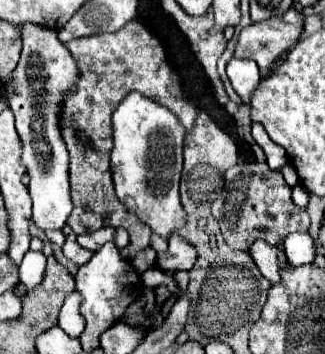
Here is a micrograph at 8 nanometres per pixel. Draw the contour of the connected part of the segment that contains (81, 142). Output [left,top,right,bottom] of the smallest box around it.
[59,21,197,259]

